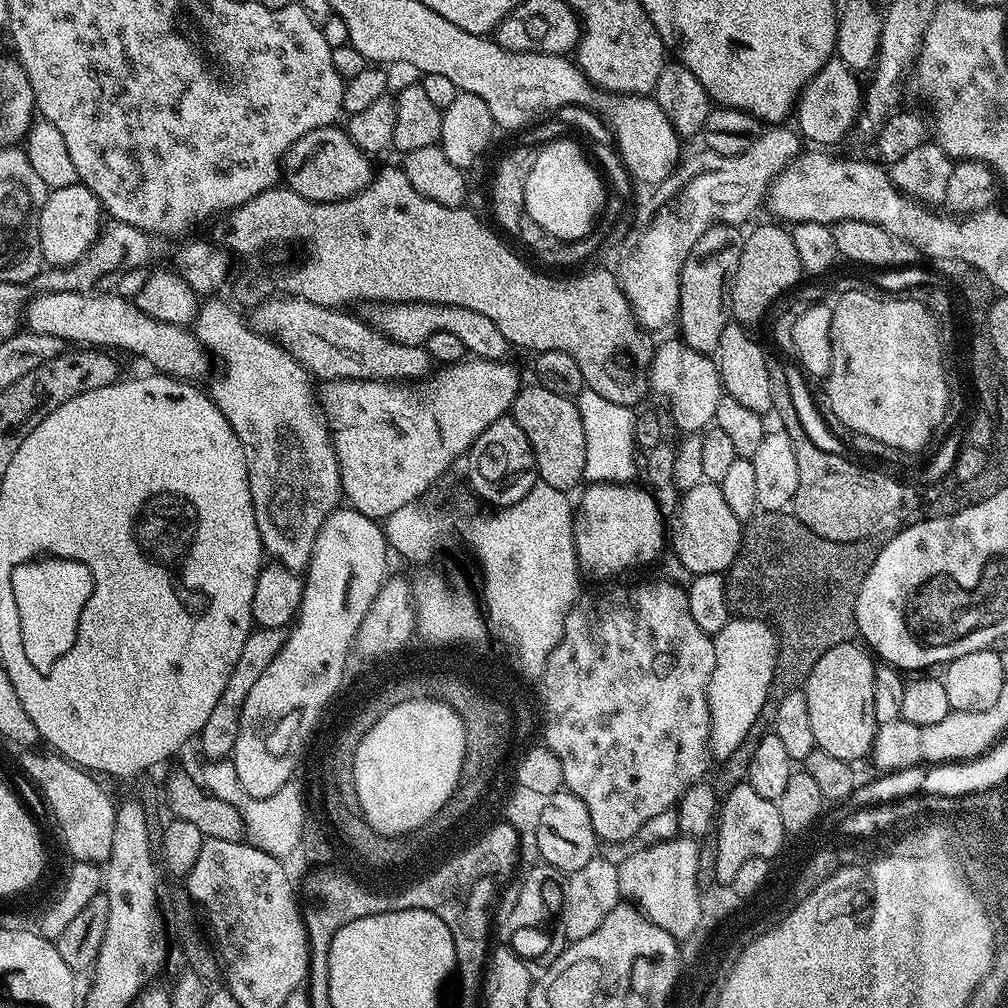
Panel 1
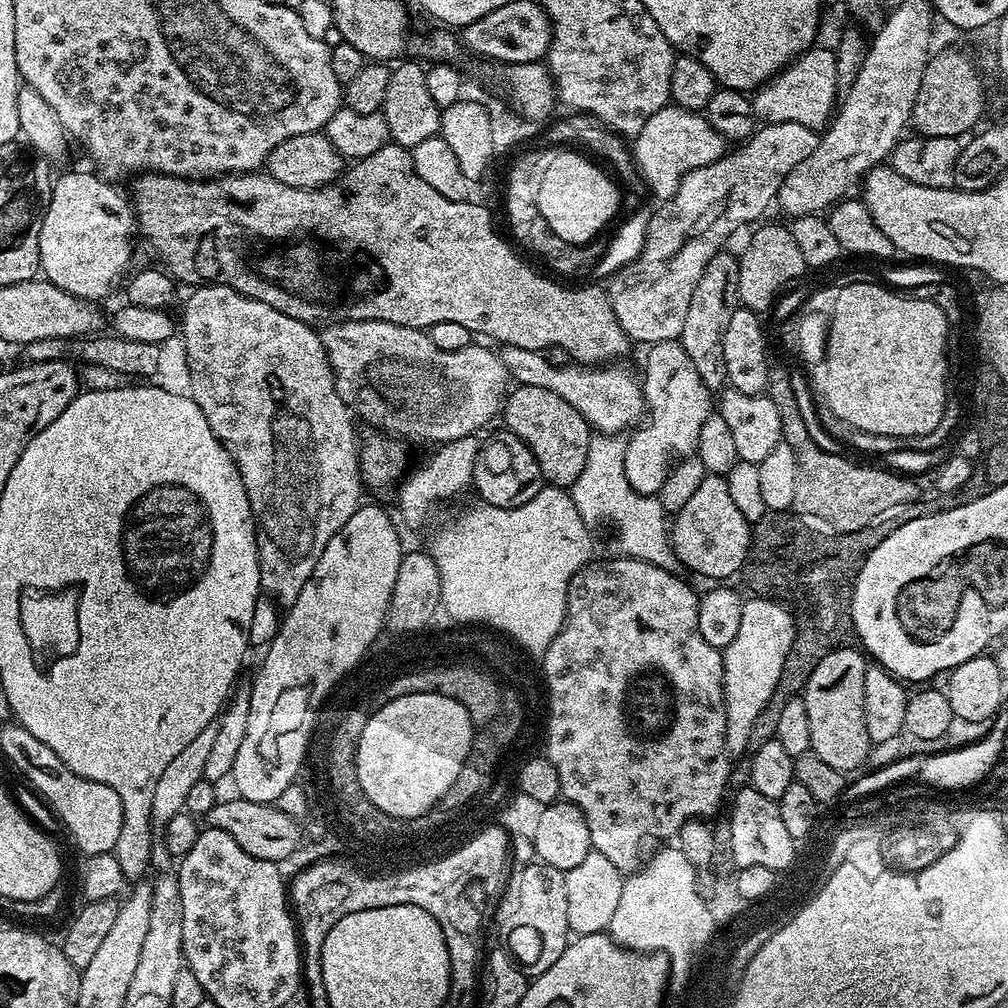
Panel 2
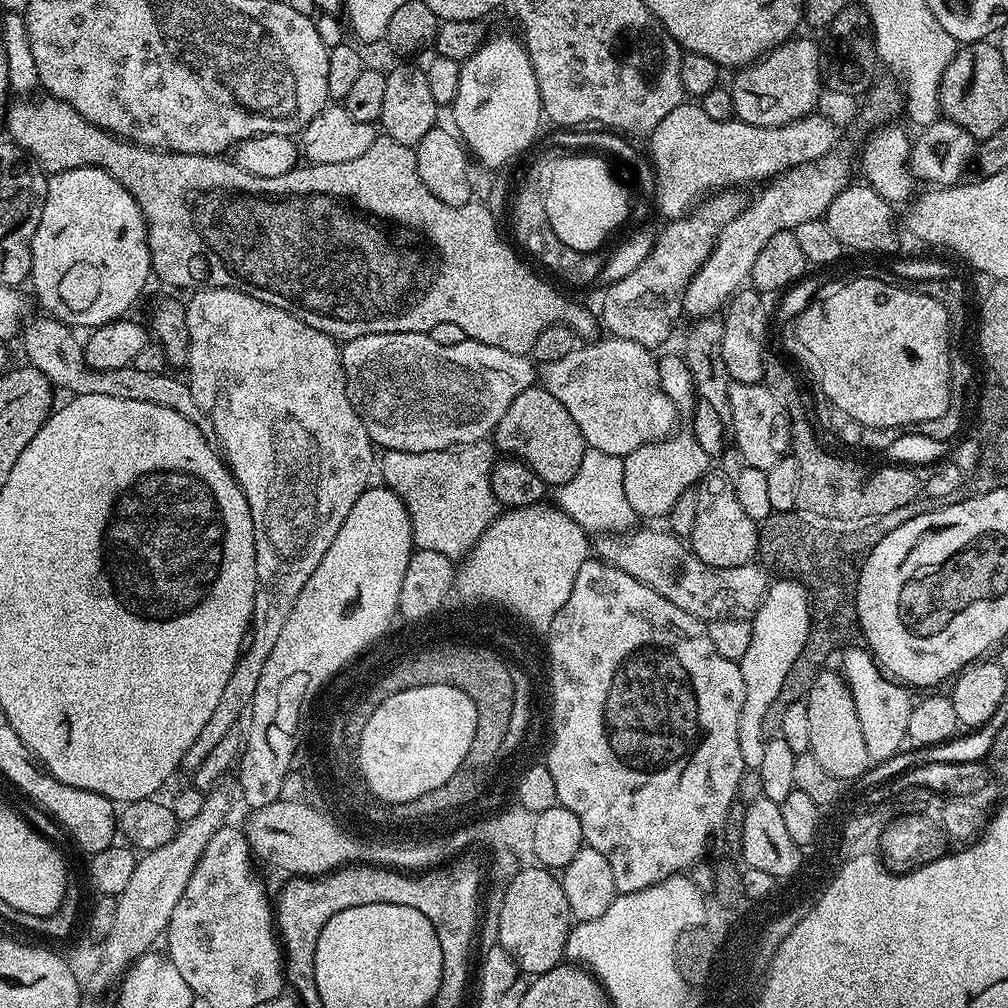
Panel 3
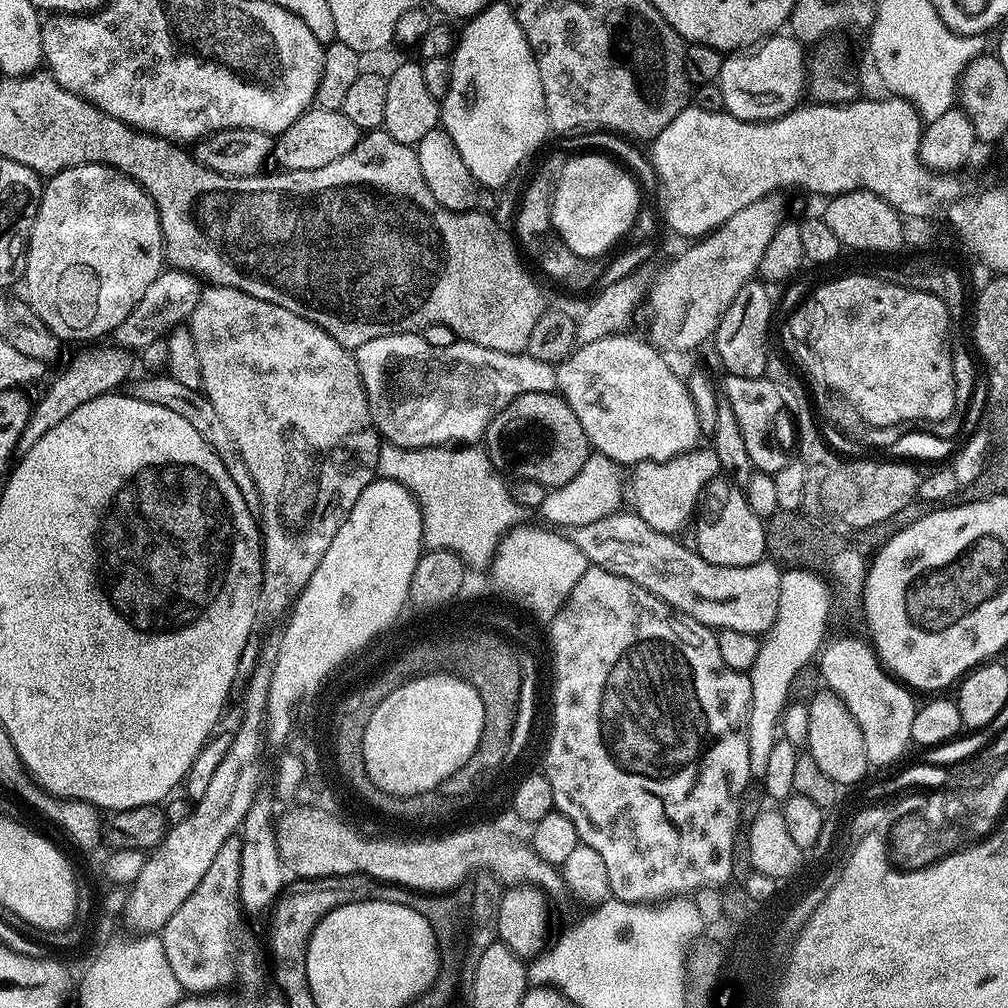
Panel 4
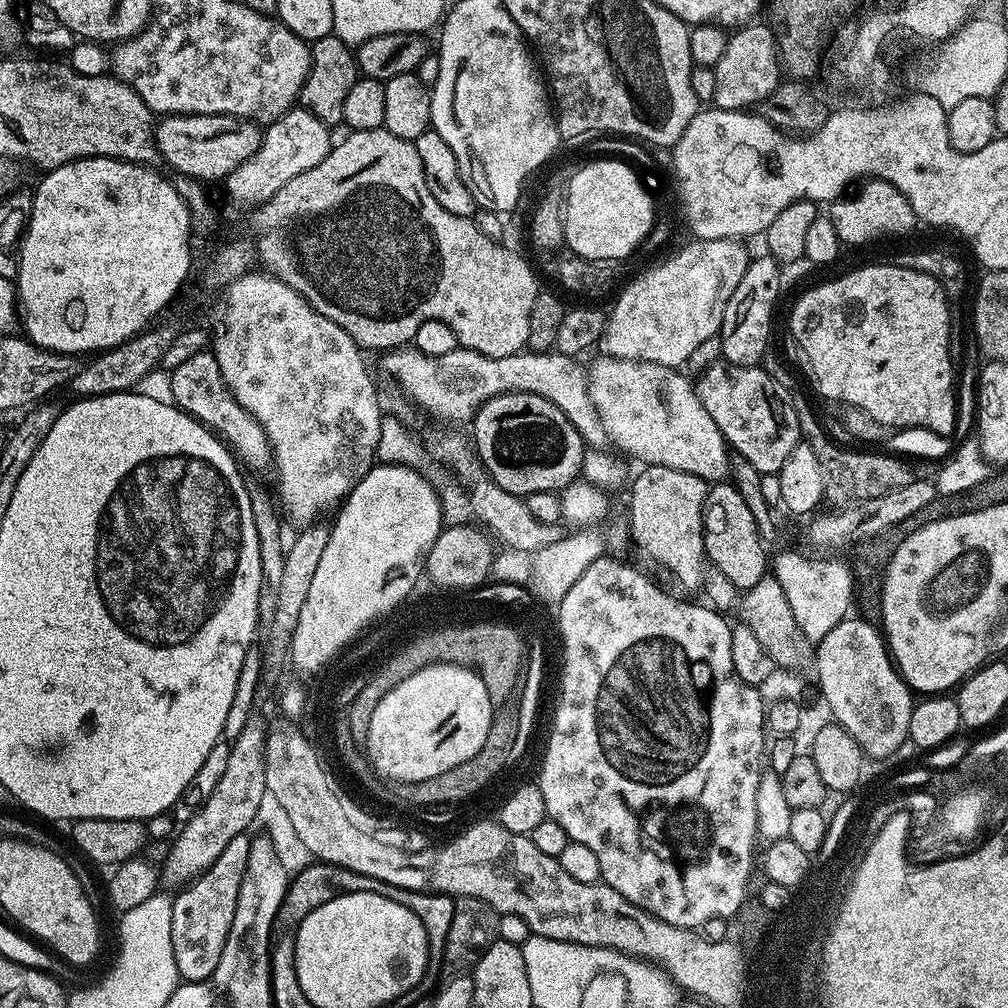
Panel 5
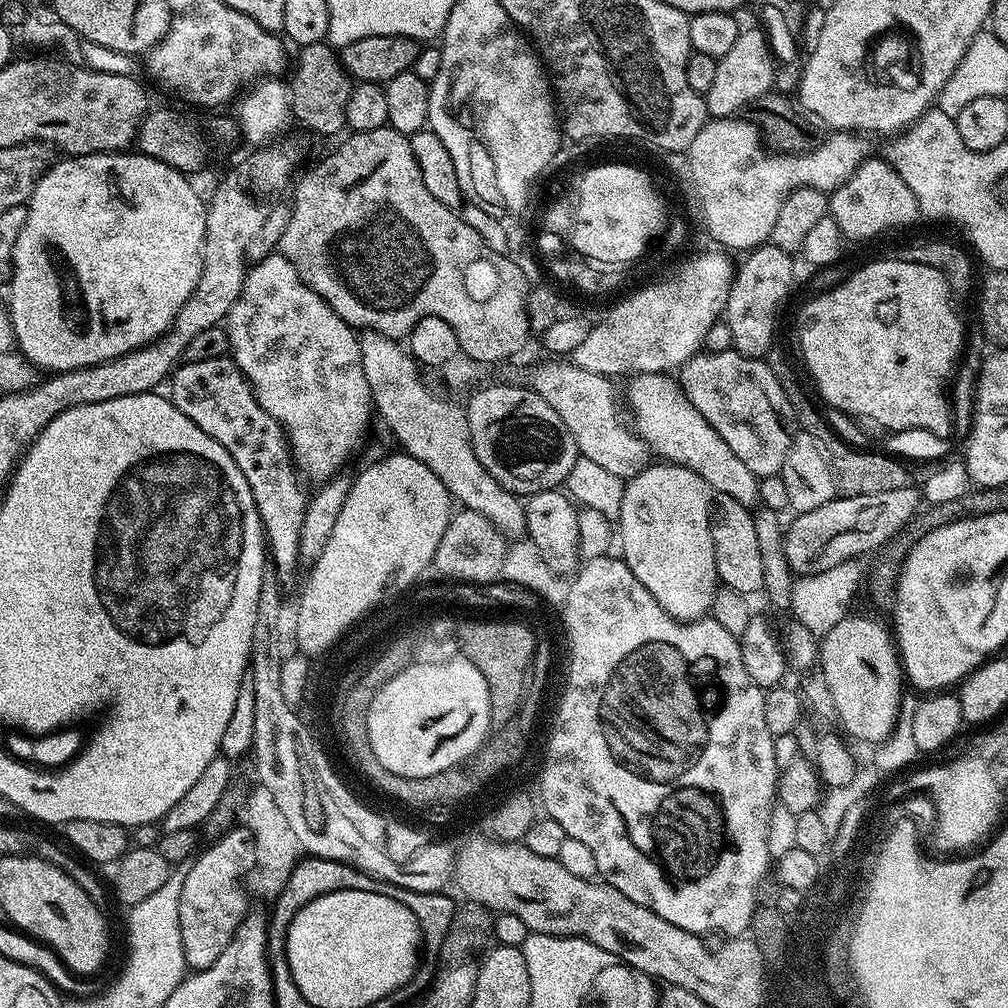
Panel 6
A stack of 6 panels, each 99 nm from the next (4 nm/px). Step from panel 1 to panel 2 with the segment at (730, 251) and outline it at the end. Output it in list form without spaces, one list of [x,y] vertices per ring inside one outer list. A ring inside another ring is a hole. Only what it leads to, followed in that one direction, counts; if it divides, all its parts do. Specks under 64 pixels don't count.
[[[721,250],[706,262],[702,270],[702,278],[698,278],[698,286],[694,286],[694,294],[690,294],[690,310],[686,313],[686,322],[682,325],[682,334],[678,344],[686,350],[690,357],[690,362],[694,362],[694,370],[698,370],[698,378],[708,387],[708,391],[716,394],[728,384],[726,374],[726,362],[722,358],[722,338],[726,335],[726,325],[729,324],[734,310],[738,307],[738,266],[739,259],[735,255],[731,256],[727,250]]]

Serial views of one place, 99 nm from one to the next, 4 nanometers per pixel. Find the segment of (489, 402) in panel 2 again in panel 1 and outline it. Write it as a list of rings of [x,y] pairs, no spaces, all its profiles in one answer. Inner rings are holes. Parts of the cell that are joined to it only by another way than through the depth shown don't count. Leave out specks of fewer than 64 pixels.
[[[287,294],[263,300],[250,312],[250,323],[257,332],[270,336],[285,348],[299,364],[304,365],[317,381],[333,380],[390,380],[393,382],[416,382],[429,375],[434,362],[423,347],[414,344],[399,344],[381,334],[371,324],[351,316],[351,311],[318,306],[314,302],[300,300]]]

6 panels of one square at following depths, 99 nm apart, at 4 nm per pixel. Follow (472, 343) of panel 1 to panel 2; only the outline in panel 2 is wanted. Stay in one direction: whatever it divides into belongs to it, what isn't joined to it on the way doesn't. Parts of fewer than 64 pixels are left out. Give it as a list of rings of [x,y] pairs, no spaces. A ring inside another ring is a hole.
[[[509,344],[499,345],[498,355],[502,366],[508,368],[509,377],[517,385],[542,386],[542,390],[554,390],[554,394],[558,394],[558,398],[566,398],[566,402],[570,402],[570,406],[574,406],[574,410],[578,410],[578,414],[582,414],[582,418],[586,418],[588,425],[597,433],[627,433],[641,423],[640,415],[645,415],[641,377],[637,373],[635,376],[628,368],[589,366],[575,362],[552,364],[544,352],[522,350],[522,346]]]

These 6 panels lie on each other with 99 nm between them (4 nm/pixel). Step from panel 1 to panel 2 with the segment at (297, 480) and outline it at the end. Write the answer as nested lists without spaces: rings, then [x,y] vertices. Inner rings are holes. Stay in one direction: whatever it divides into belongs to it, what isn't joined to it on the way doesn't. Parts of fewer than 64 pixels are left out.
[[[205,283],[203,286],[196,286],[191,289],[192,292],[188,296],[188,301],[184,304],[184,317],[179,317],[178,332],[182,337],[184,335],[184,360],[188,363],[188,388],[187,391],[192,397],[192,401],[200,407],[202,414],[206,414],[206,422],[210,422],[210,430],[214,430],[214,434],[226,446],[226,450],[234,458],[234,462],[240,471],[242,478],[242,486],[246,486],[246,494],[248,501],[252,507],[252,516],[256,519],[256,549],[258,550],[258,562],[260,563],[260,587],[271,599],[275,600],[277,605],[291,606],[298,594],[302,594],[302,586],[306,586],[308,579],[314,574],[314,566],[318,566],[318,558],[322,558],[322,550],[326,550],[326,542],[330,542],[330,538],[334,538],[334,534],[338,534],[338,530],[342,530],[342,526],[346,526],[346,522],[350,522],[350,518],[362,506],[360,500],[360,488],[362,489],[362,481],[360,478],[360,445],[361,441],[356,440],[356,428],[352,425],[354,420],[353,413],[350,411],[349,405],[336,389],[336,377],[332,374],[332,367],[328,361],[326,350],[320,341],[320,335],[317,329],[311,324],[305,324],[304,321],[298,318],[290,318],[290,314],[282,314],[282,310],[274,310],[274,306],[266,306],[266,302],[258,302],[254,298],[246,298],[242,294],[238,294],[238,290],[234,290],[225,284],[210,284]]]

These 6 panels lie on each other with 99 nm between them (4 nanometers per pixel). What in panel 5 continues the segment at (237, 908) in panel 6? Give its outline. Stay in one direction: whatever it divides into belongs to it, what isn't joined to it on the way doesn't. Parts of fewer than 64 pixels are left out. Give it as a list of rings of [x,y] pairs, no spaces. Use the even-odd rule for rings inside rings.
[[[247,835],[230,838],[229,844],[222,849],[222,854],[218,854],[218,858],[214,858],[212,865],[187,887],[175,893],[170,918],[170,942],[174,942],[174,962],[180,971],[181,981],[199,982],[214,974],[226,946],[226,934],[230,934],[230,926],[234,922],[234,906],[238,906],[238,890],[246,874],[246,858],[250,854],[251,845]]]

